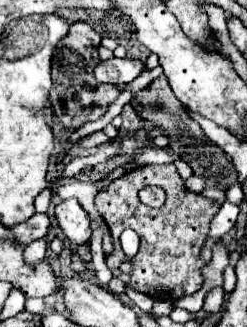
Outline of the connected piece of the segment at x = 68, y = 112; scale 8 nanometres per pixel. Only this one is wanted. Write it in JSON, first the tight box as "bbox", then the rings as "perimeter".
{"bbox":[50,23,118,131],"perimeter":[[[72,23],[70,31],[64,39],[58,41],[58,47],[54,49],[54,59],[52,59],[52,89],[50,89],[50,101],[54,115],[58,121],[68,127],[68,131],[80,127],[86,121],[100,119],[106,111],[108,105],[118,97],[118,89],[114,85],[98,83],[94,79],[94,65],[100,63],[98,59],[98,47],[100,45],[100,35],[88,25],[88,23]]]}

